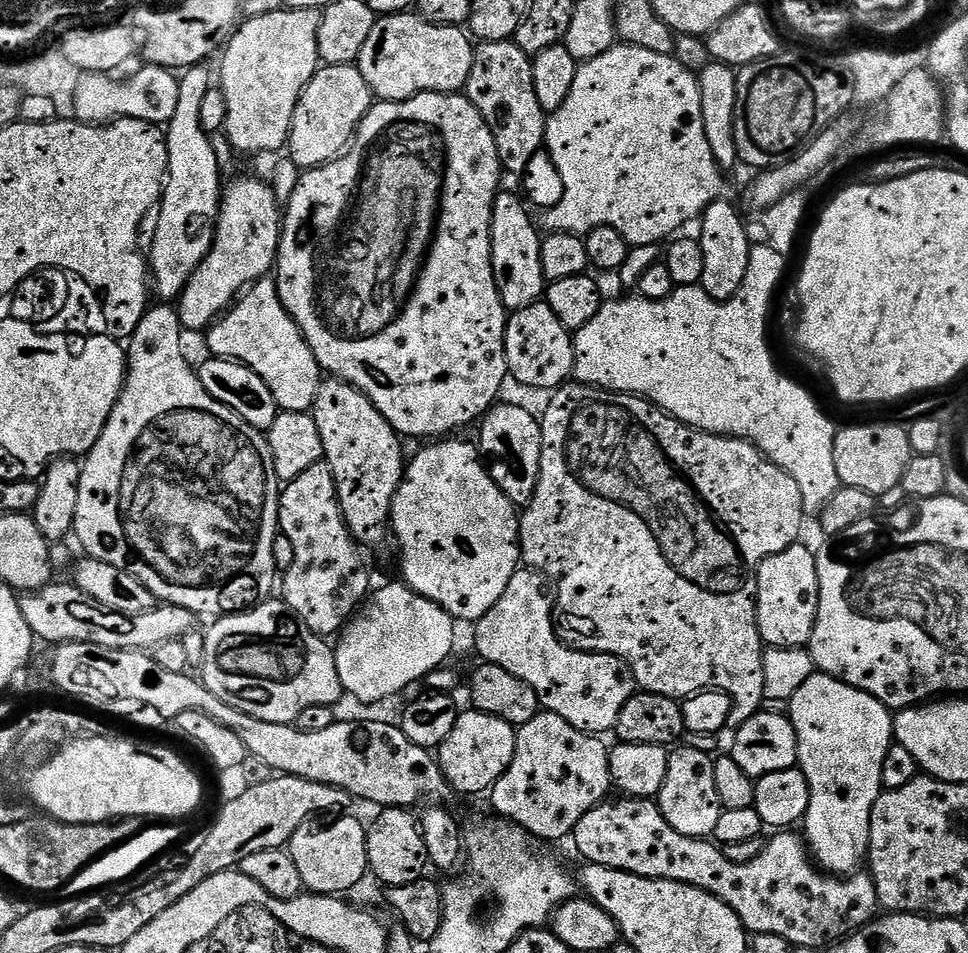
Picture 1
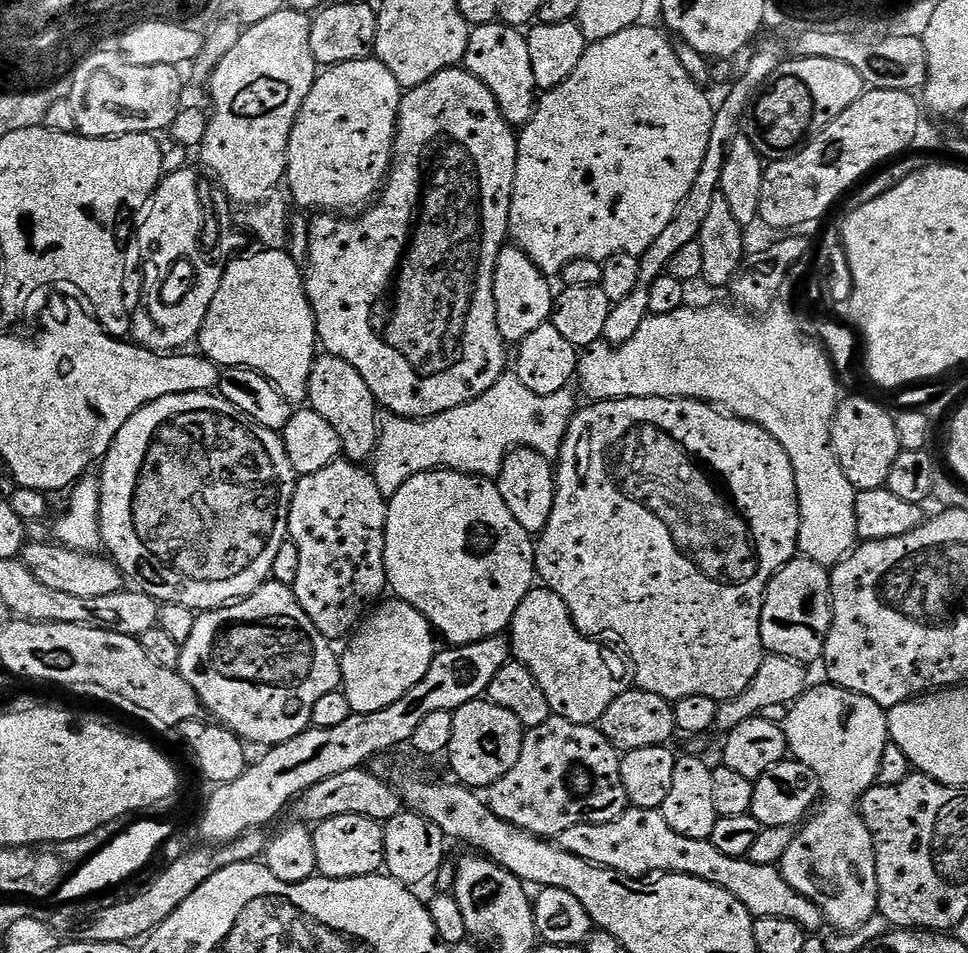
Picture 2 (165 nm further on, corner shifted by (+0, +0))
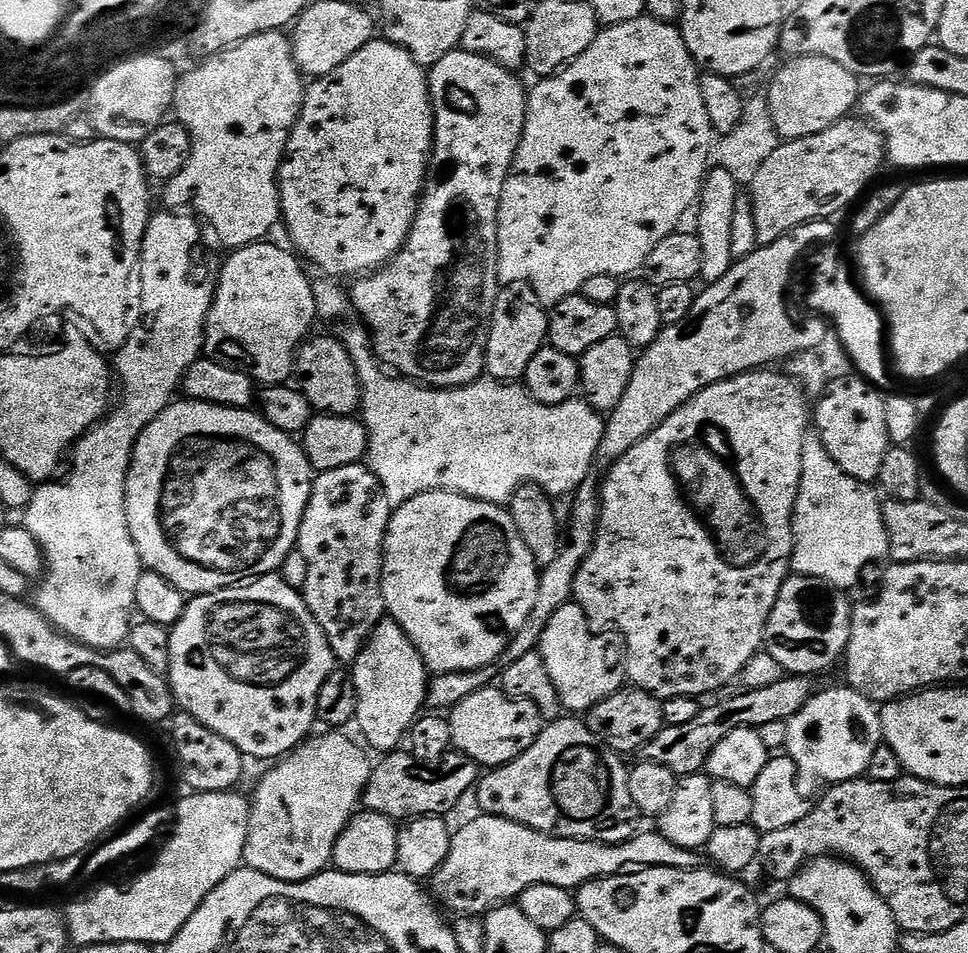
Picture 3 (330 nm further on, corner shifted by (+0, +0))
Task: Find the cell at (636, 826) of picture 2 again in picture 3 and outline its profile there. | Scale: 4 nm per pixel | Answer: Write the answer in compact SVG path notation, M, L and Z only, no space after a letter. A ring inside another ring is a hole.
M497 816L477 817L455 829L446 862L430 878L435 899L441 905L449 904L456 914L480 916L497 904L515 901L530 886L539 884L575 890L603 876L622 876L642 868L694 868L698 864L693 849L674 846L658 830L637 831L621 844L603 844L597 840L547 836Z

